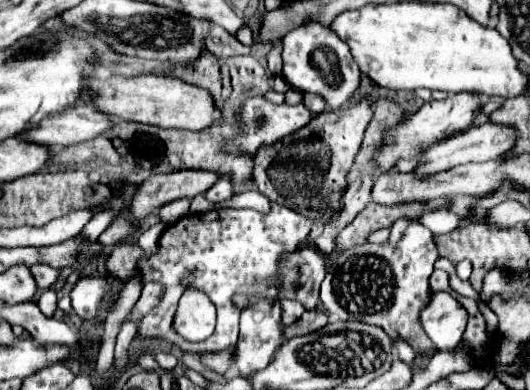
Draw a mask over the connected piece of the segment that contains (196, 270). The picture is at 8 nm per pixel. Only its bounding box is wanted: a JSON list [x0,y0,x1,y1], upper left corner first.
[107,205,323,353]

